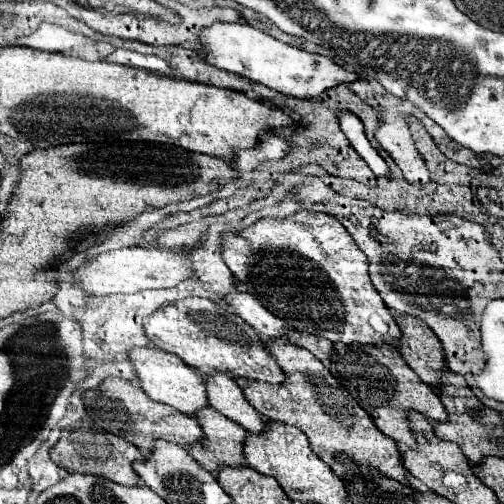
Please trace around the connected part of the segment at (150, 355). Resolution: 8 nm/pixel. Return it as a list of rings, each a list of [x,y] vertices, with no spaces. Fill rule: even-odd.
[[[133,347],[129,351],[129,361],[135,369],[135,375],[137,375],[137,381],[139,381],[141,389],[153,401],[171,405],[185,415],[195,415],[201,407],[207,405],[205,383],[203,383],[201,375],[197,371],[193,371],[193,367],[181,363],[181,359],[177,359],[177,355],[155,349],[155,347]]]

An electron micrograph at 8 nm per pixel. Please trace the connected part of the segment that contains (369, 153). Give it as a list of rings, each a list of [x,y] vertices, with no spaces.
[[[341,111],[341,115],[337,115],[339,123],[341,123],[341,131],[345,133],[345,137],[349,139],[349,143],[353,145],[353,149],[365,159],[365,163],[371,167],[371,171],[375,175],[387,175],[387,165],[381,159],[381,155],[371,147],[371,143],[367,141],[365,133],[363,133],[363,123],[355,117],[349,115],[347,111]]]

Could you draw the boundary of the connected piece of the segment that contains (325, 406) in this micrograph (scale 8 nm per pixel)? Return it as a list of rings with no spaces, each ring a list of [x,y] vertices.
[[[273,337],[271,341],[263,343],[265,349],[275,357],[275,361],[279,363],[279,367],[285,371],[285,383],[279,385],[269,385],[269,383],[257,383],[255,379],[239,379],[241,391],[245,395],[245,399],[269,421],[283,421],[289,425],[295,425],[299,431],[303,431],[309,439],[309,445],[313,449],[315,455],[319,455],[339,477],[349,479],[353,475],[365,475],[369,467],[379,469],[383,475],[397,479],[401,483],[405,483],[405,475],[403,475],[403,461],[397,449],[397,443],[393,439],[389,439],[385,433],[381,433],[377,429],[377,425],[373,423],[373,419],[365,413],[365,409],[359,407],[359,403],[341,387],[341,383],[325,369],[325,365],[307,349],[293,345],[289,339],[285,337]]]

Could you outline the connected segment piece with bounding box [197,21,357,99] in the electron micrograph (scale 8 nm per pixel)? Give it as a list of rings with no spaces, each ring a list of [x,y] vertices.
[[[213,23],[209,27],[203,27],[199,31],[199,45],[197,55],[201,61],[225,69],[231,73],[237,73],[249,81],[261,83],[273,91],[279,91],[289,97],[297,99],[317,99],[325,89],[357,81],[355,73],[345,71],[337,63],[333,63],[329,57],[307,53],[303,49],[297,49],[293,45],[287,45],[283,41],[277,41],[275,37],[247,25],[247,23]]]

